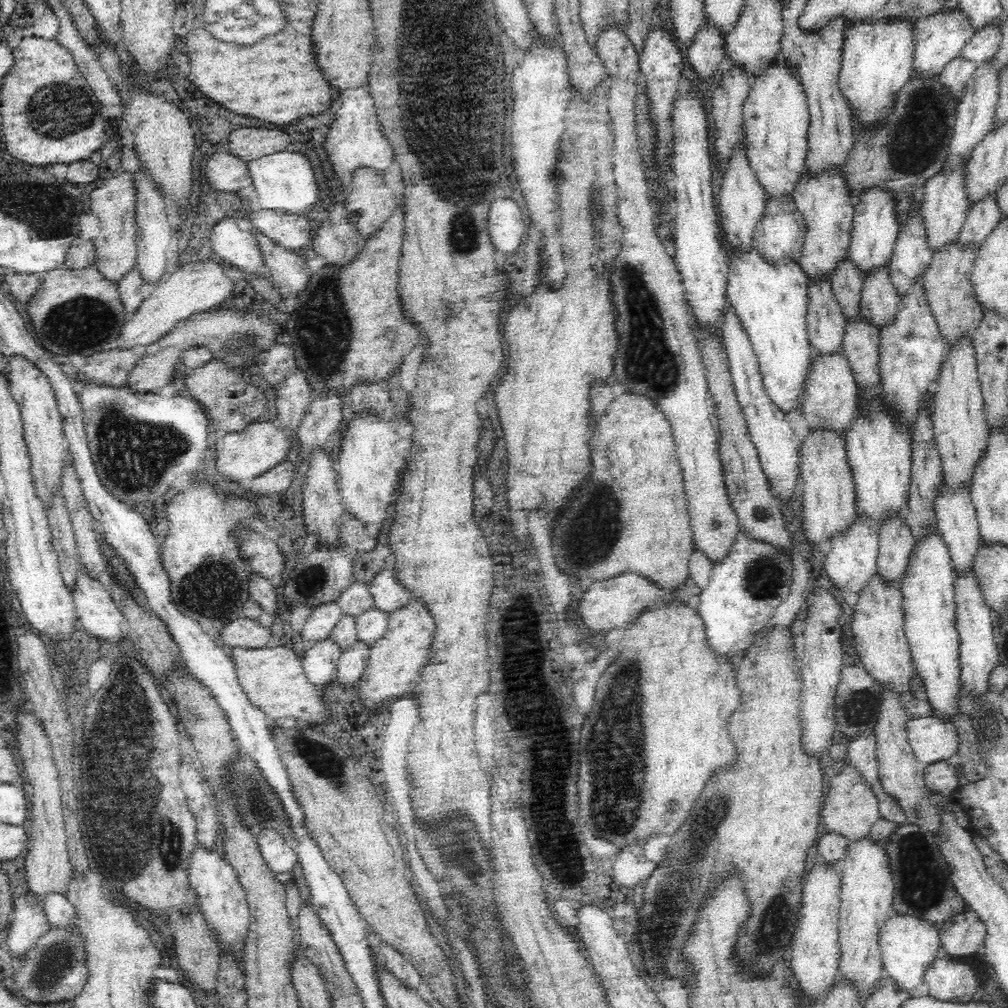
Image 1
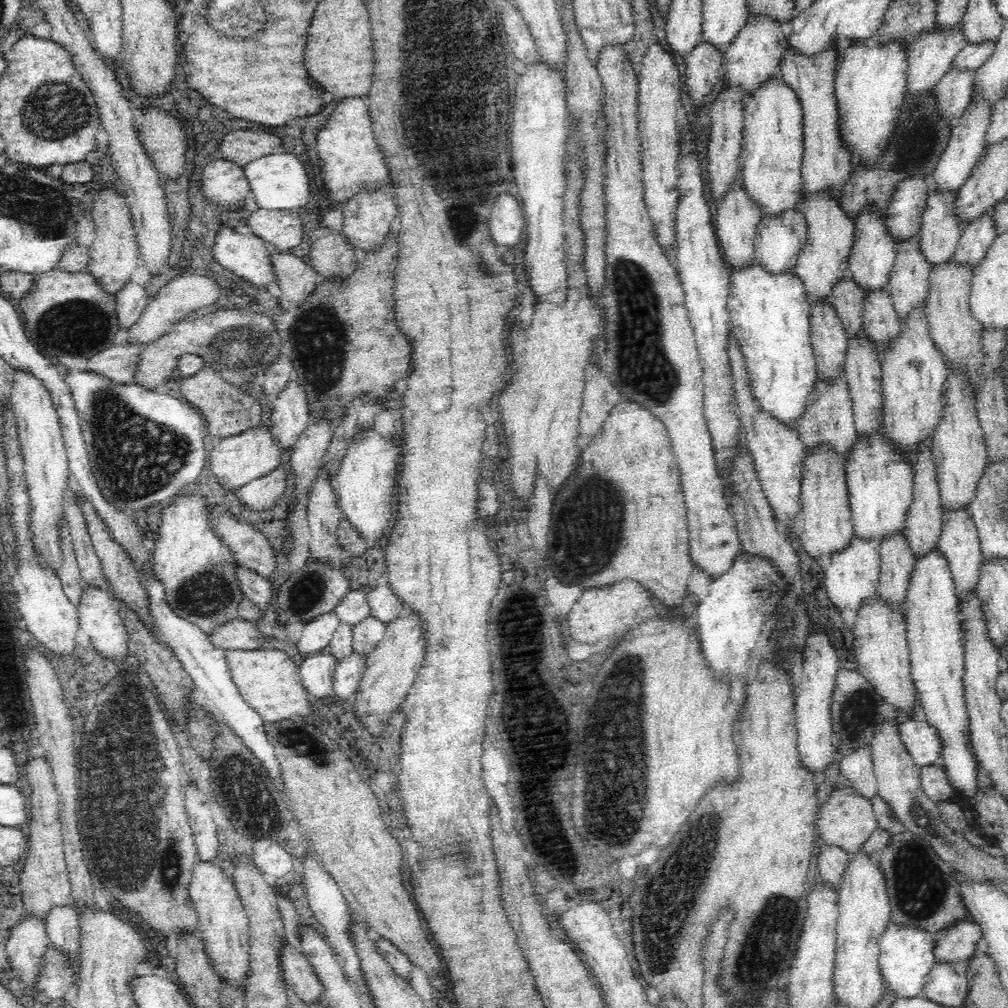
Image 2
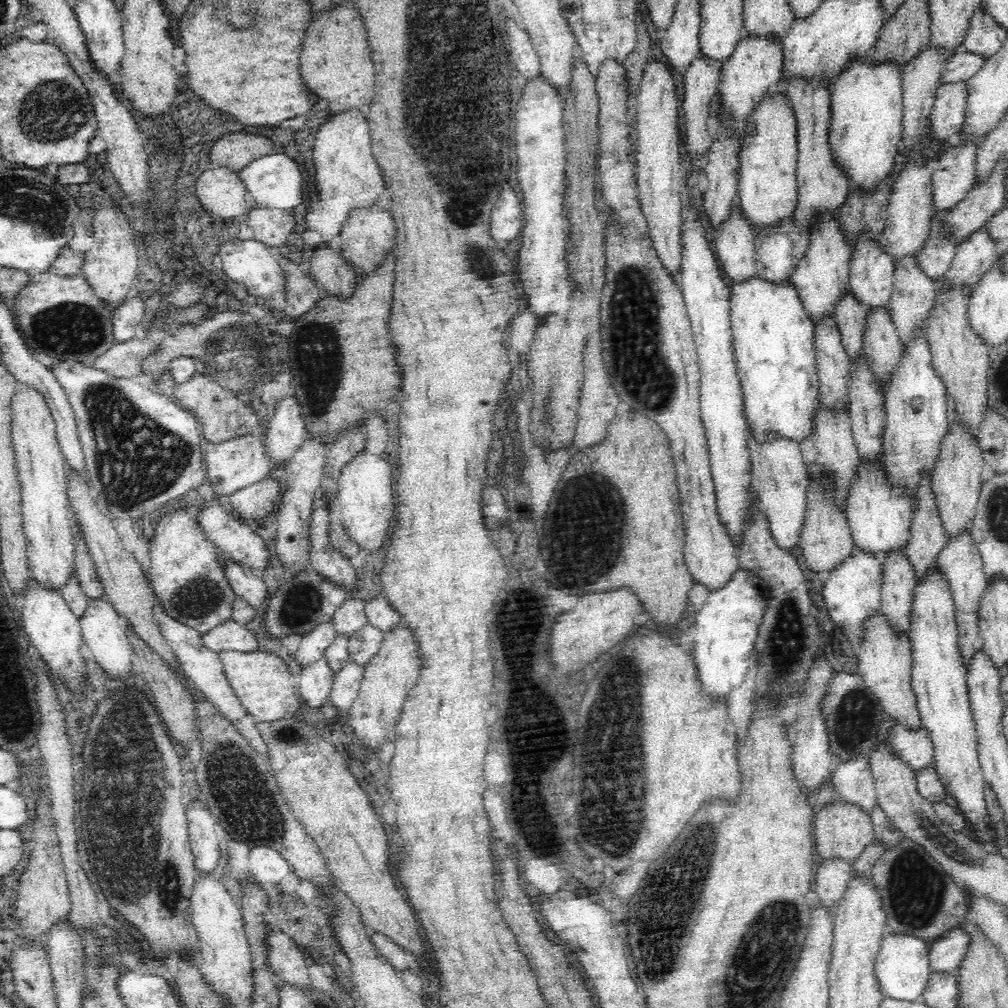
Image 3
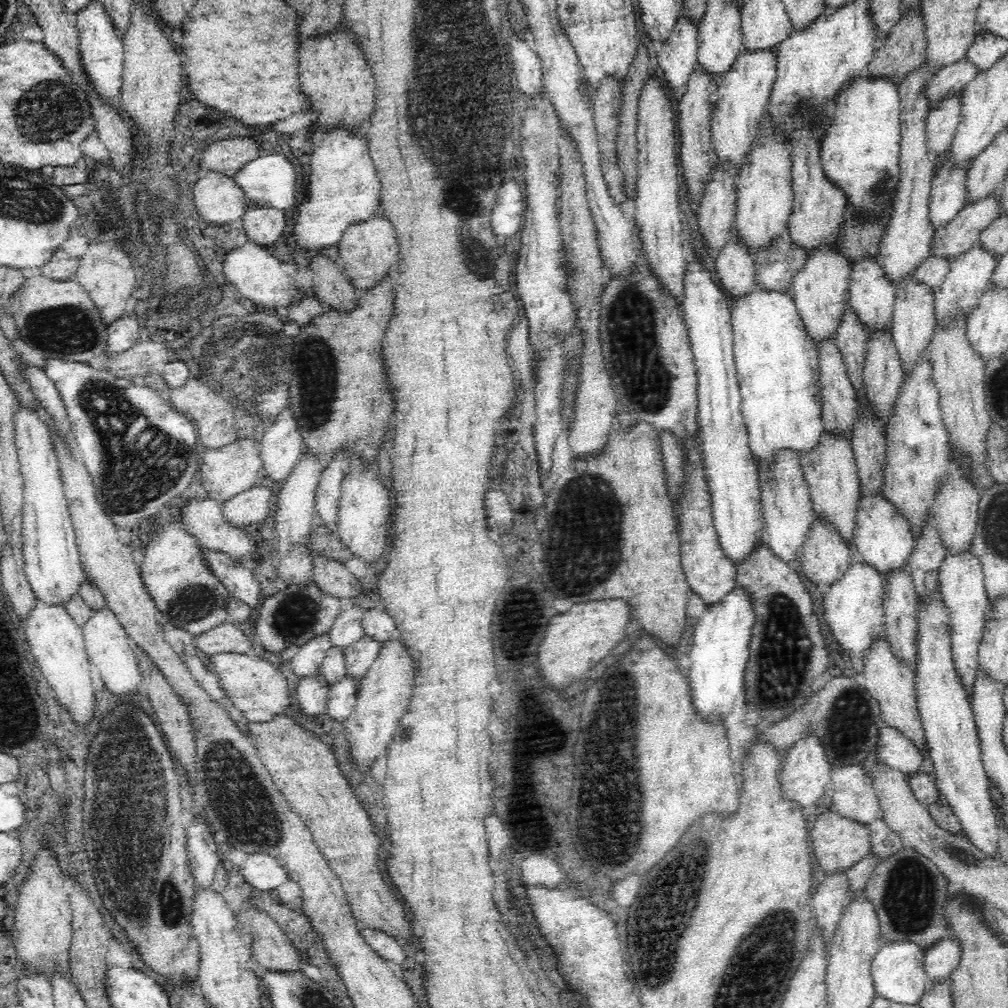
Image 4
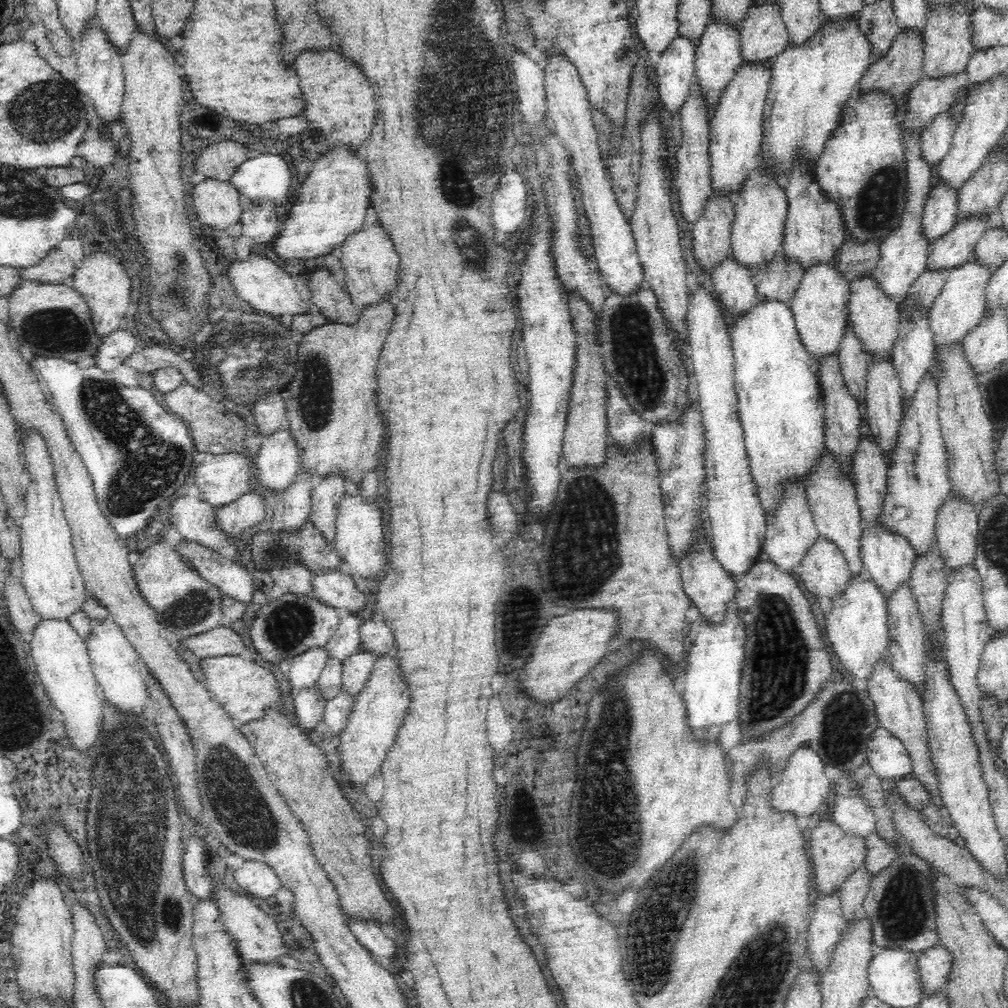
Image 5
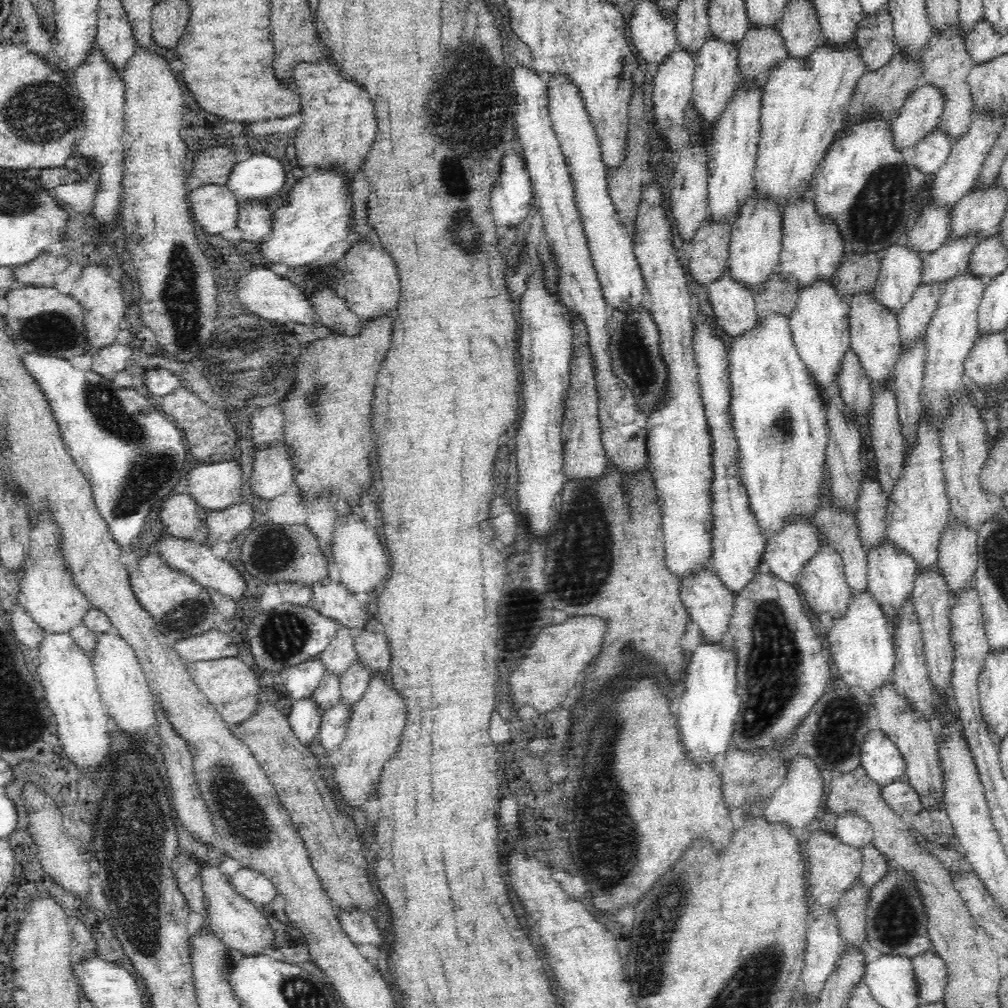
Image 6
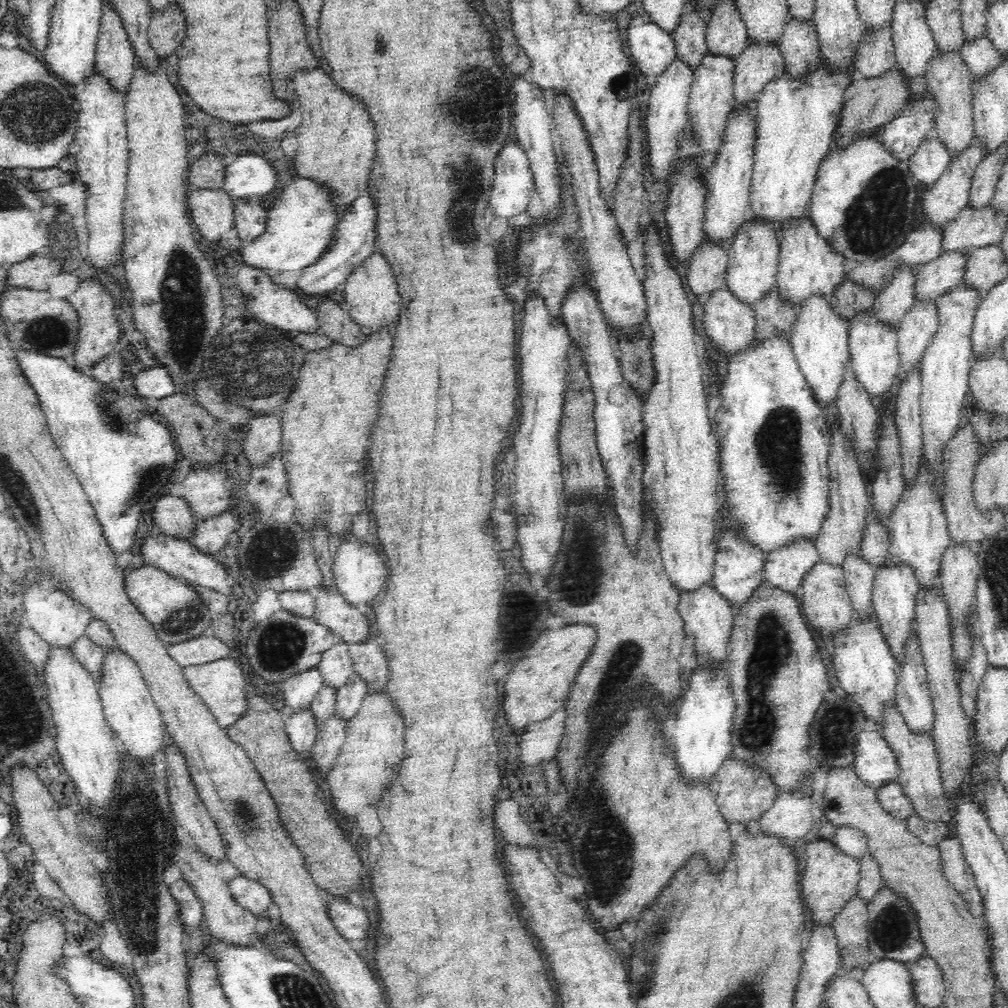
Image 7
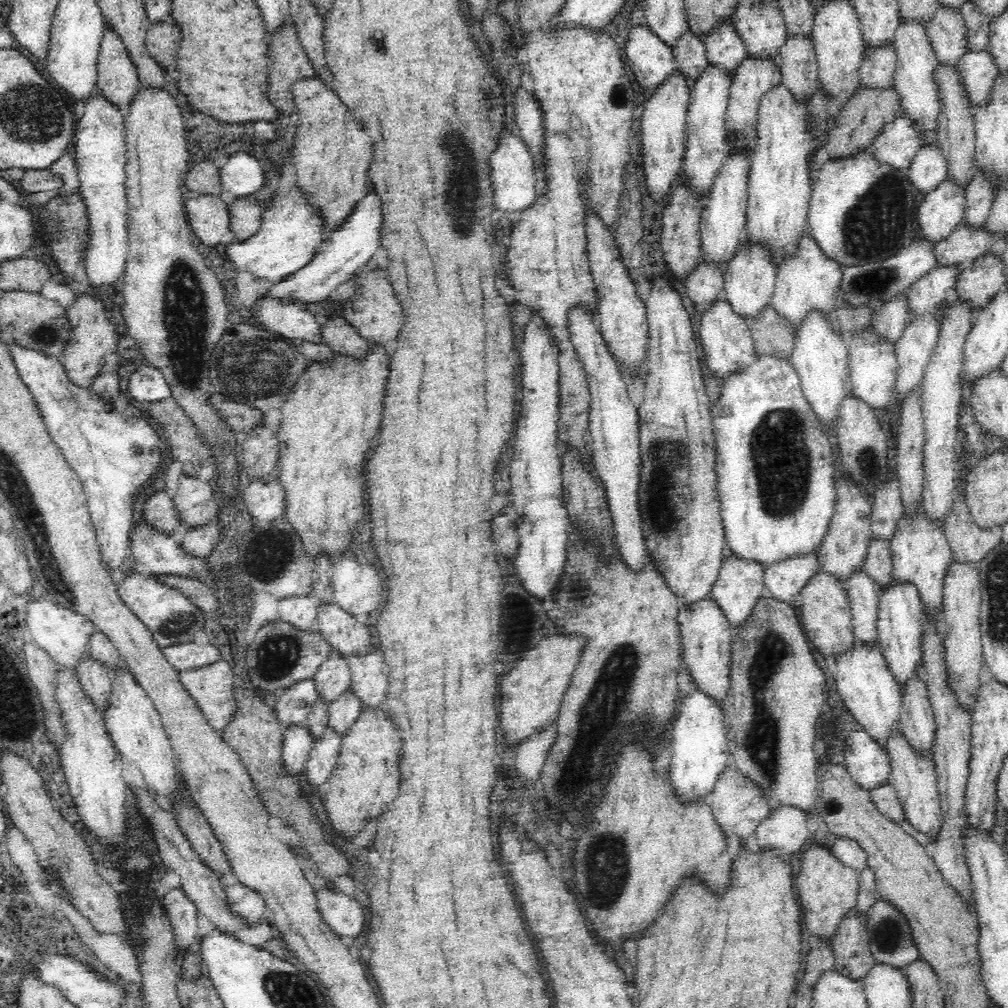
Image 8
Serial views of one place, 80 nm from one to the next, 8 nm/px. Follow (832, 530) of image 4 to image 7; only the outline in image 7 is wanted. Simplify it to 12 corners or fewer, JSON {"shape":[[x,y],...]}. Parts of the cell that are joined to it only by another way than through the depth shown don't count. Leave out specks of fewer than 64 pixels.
{"shape":[[818,559],[798,593],[824,642],[853,608],[843,565]]}

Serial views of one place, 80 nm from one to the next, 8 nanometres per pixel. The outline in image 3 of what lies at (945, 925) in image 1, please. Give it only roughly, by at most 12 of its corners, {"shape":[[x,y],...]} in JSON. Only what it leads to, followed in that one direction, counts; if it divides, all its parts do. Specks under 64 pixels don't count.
{"shape":[[952,928],[931,942],[931,971],[957,971],[972,936]]}

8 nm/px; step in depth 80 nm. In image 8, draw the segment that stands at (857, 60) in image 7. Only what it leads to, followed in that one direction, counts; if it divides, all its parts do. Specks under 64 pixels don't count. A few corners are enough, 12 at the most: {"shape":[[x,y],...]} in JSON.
{"shape":[[890,41],[868,45],[858,68],[864,87],[894,82],[896,50]]}

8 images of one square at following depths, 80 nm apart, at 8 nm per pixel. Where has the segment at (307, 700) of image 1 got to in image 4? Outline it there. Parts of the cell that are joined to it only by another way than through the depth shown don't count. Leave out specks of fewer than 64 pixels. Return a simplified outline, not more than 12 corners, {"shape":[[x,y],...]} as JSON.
{"shape":[[212,655],[220,683],[248,722],[270,722],[292,706],[270,660]]}

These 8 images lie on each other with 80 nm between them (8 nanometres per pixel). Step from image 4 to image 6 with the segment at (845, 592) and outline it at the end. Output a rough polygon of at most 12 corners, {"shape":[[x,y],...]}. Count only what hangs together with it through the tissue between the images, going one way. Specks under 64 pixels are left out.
{"shape":[[869,587],[850,594],[826,638],[842,680],[893,682],[884,607]]}

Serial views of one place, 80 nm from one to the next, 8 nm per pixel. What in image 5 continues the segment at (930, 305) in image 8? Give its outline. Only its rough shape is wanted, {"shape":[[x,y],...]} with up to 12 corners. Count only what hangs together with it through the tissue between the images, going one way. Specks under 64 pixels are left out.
{"shape":[[984,210],[959,217],[929,243],[926,267],[972,257],[992,224]]}

